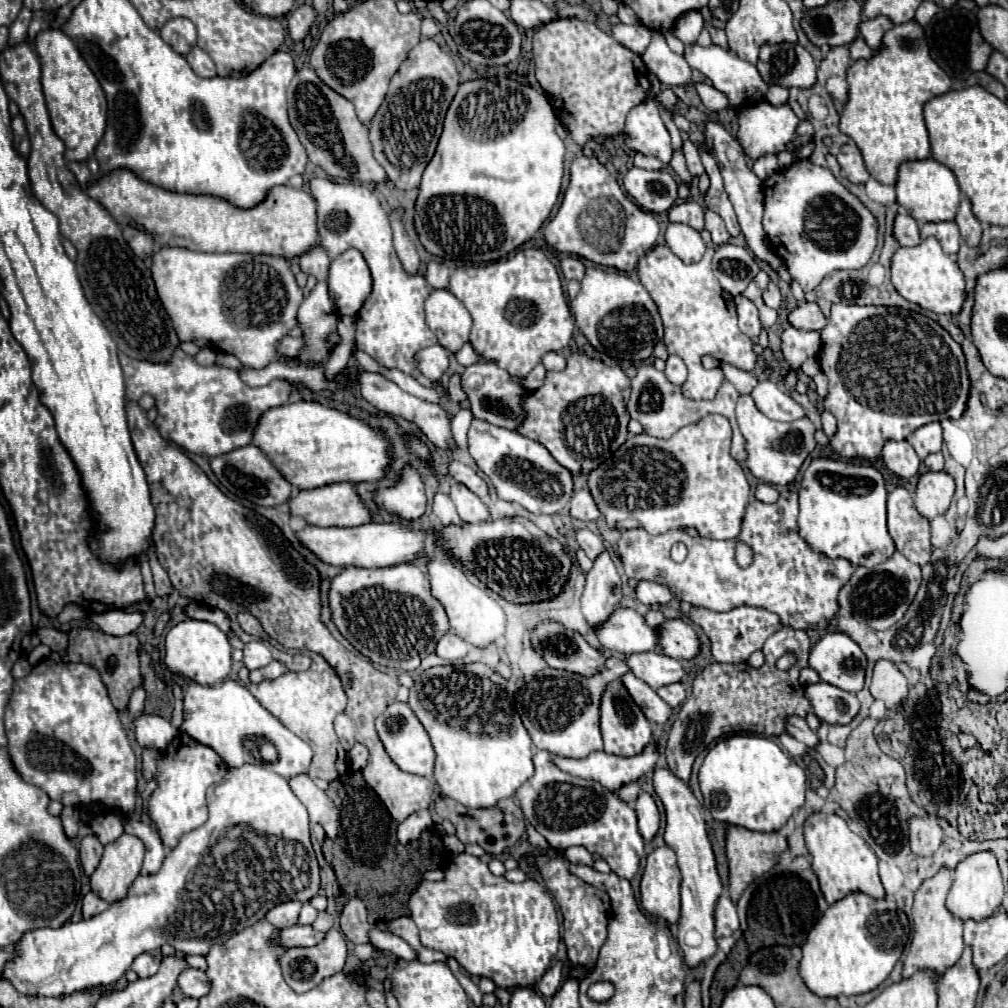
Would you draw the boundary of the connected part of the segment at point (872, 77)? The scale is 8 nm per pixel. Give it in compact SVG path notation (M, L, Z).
M909 20L907 24L893 26L885 32L883 44L871 60L857 60L853 66L849 66L847 82L849 82L849 98L839 116L839 130L847 134L851 140L855 140L857 148L863 154L869 174L881 184L893 186L897 182L897 168L901 162L931 156L929 132L923 120L923 104L933 96L949 92L951 78L939 68L939 64L935 64L935 60L931 60L923 26L917 24L915 20Z

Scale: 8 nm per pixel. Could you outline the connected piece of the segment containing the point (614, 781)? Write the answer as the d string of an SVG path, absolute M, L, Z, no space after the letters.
M647 746L641 754L633 758L621 758L607 752L591 752L583 760L553 756L553 762L571 776L595 780L603 784L603 788L617 792L623 784L637 782L645 772L651 772L657 758L657 750L653 746Z

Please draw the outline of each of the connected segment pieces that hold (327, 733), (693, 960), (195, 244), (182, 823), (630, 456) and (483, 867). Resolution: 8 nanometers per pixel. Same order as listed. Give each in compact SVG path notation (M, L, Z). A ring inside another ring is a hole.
M303 652L311 656L311 666L307 672L287 672L275 680L263 680L261 684L251 684L247 676L241 672L241 678L245 680L249 692L259 700L259 704L269 710L281 724L287 724L291 732L295 732L301 740L309 742L315 752L309 776L311 778L325 778L325 780L337 780L347 772L347 754L339 744L339 738L333 730L333 720L339 712L345 710L347 696L341 686L339 676L335 670L325 662L323 656L313 652Z
M657 768L653 776L653 786L657 796L661 798L667 814L667 828L665 828L665 842L669 848L675 850L679 870L683 876L681 882L681 918L679 918L679 932L677 942L683 950L683 962L689 968L697 968L705 960L709 960L717 952L715 940L715 904L723 892L721 878L715 868L715 854L705 830L703 808L693 796L691 788L681 782L669 768Z
M115 170L99 178L87 192L99 200L117 222L123 226L139 224L139 228L151 232L155 240L165 246L181 246L199 252L267 254L283 256L285 260L293 260L319 246L315 198L291 186L273 188L265 202L249 210L235 208L227 200L213 196L175 194L143 182L129 170Z
M177 734L163 750L143 748L143 776L145 780L157 780L157 788L149 798L149 816L157 824L161 840L167 848L173 848L185 832L205 824L205 792L211 784L221 782L225 772L227 764L221 760L221 756L213 748L191 740L187 734Z
M711 414L703 420L681 428L671 438L661 440L647 434L629 436L625 444L599 468L587 474L589 492L601 510L609 528L631 530L643 528L649 534L663 534L667 530L679 530L681 526L691 526L703 538L729 540L737 538L741 532L741 520L745 506L749 502L749 482L743 468L729 454L731 446L731 426L725 416Z
M459 854L441 882L421 882L409 900L421 944L455 958L469 974L493 980L499 988L535 986L549 970L561 940L555 904L535 880L521 884L493 876L487 862Z

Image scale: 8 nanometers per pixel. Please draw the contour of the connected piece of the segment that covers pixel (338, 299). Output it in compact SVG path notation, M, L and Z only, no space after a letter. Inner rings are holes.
M349 248L331 262L329 292L343 316L355 316L371 294L371 272L363 254Z

